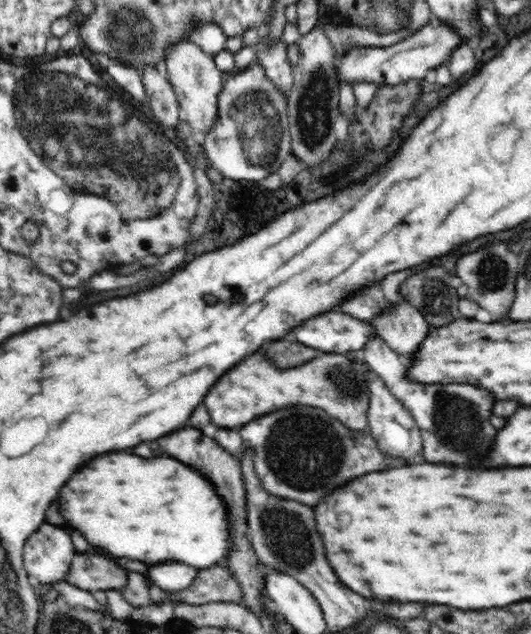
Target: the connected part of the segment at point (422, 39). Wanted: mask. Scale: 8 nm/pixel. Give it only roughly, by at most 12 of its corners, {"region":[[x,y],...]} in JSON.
{"region":[[432,20],[391,46],[353,47],[337,82],[422,80],[466,43]]}

